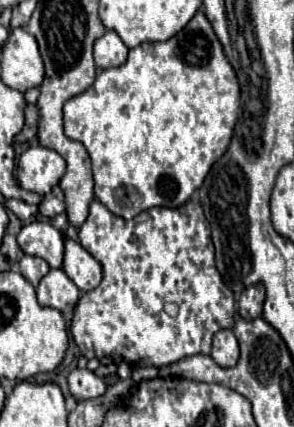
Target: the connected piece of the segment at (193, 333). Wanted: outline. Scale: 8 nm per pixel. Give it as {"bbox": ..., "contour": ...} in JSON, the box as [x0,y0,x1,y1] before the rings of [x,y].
{"bbox":[71,201,235,367],"contour":[[[93,201],[91,207],[89,207],[89,217],[87,221],[79,227],[79,241],[81,245],[101,263],[103,267],[103,281],[99,283],[99,287],[83,293],[79,297],[79,303],[75,307],[75,313],[73,313],[73,323],[71,323],[71,335],[79,347],[79,351],[87,357],[87,359],[93,359],[93,357],[105,357],[105,355],[121,355],[129,365],[135,365],[135,367],[163,367],[163,365],[169,365],[169,363],[175,363],[183,357],[189,357],[189,355],[197,355],[197,353],[205,353],[209,355],[211,351],[211,339],[217,331],[221,329],[227,329],[227,327],[233,327],[233,321],[235,321],[235,299],[233,299],[233,291],[225,287],[225,283],[221,281],[221,275],[219,271],[215,269],[215,251],[213,251],[213,241],[211,241],[211,229],[209,229],[209,223],[203,215],[203,209],[197,201],[187,201],[183,207],[179,209],[165,209],[165,207],[153,207],[149,211],[143,211],[139,213],[137,217],[133,217],[131,221],[125,221],[121,217],[115,217],[109,213],[109,209],[105,205],[101,205],[99,201]]]}

